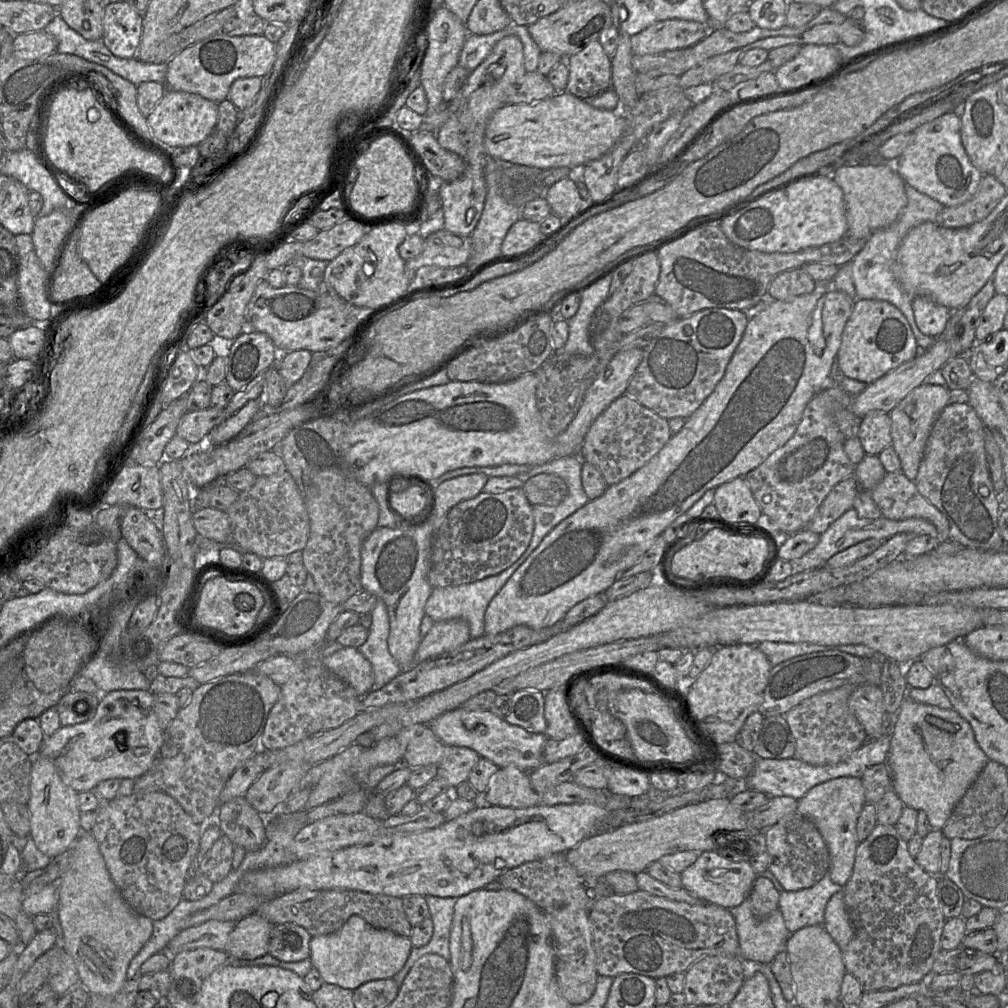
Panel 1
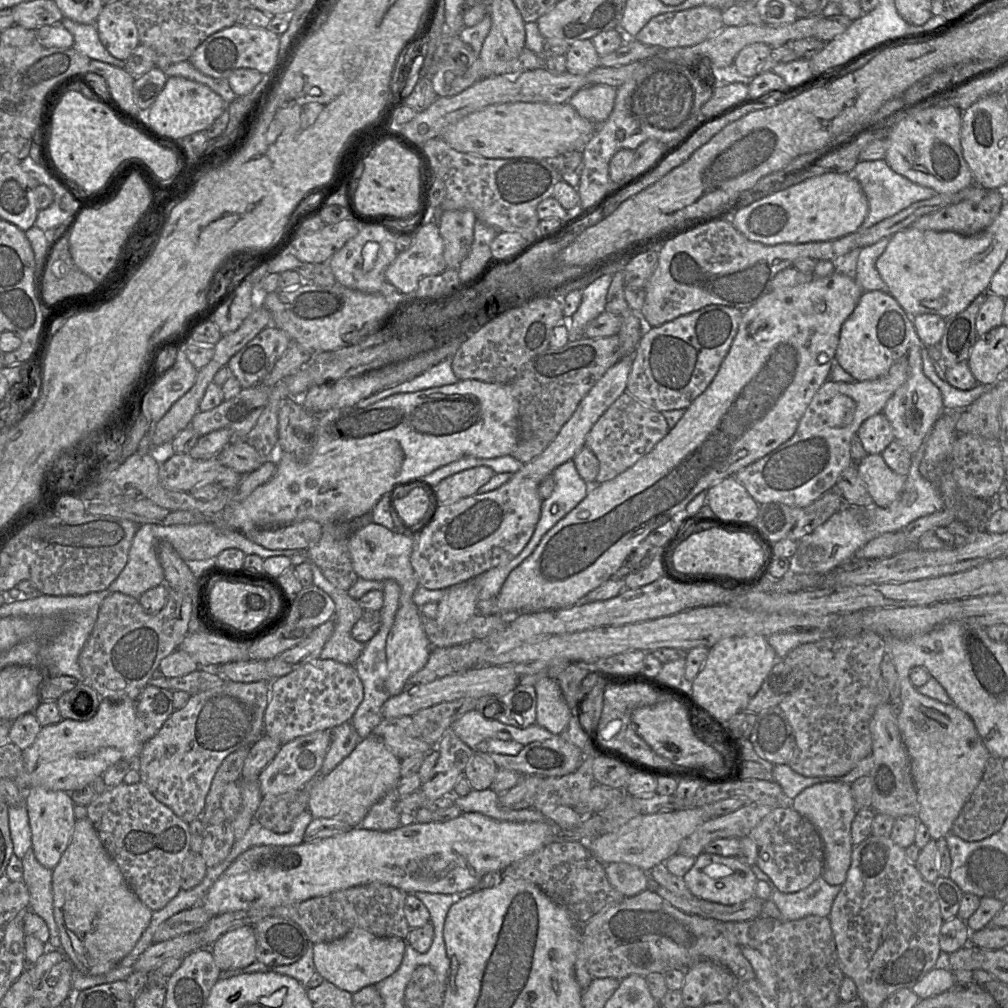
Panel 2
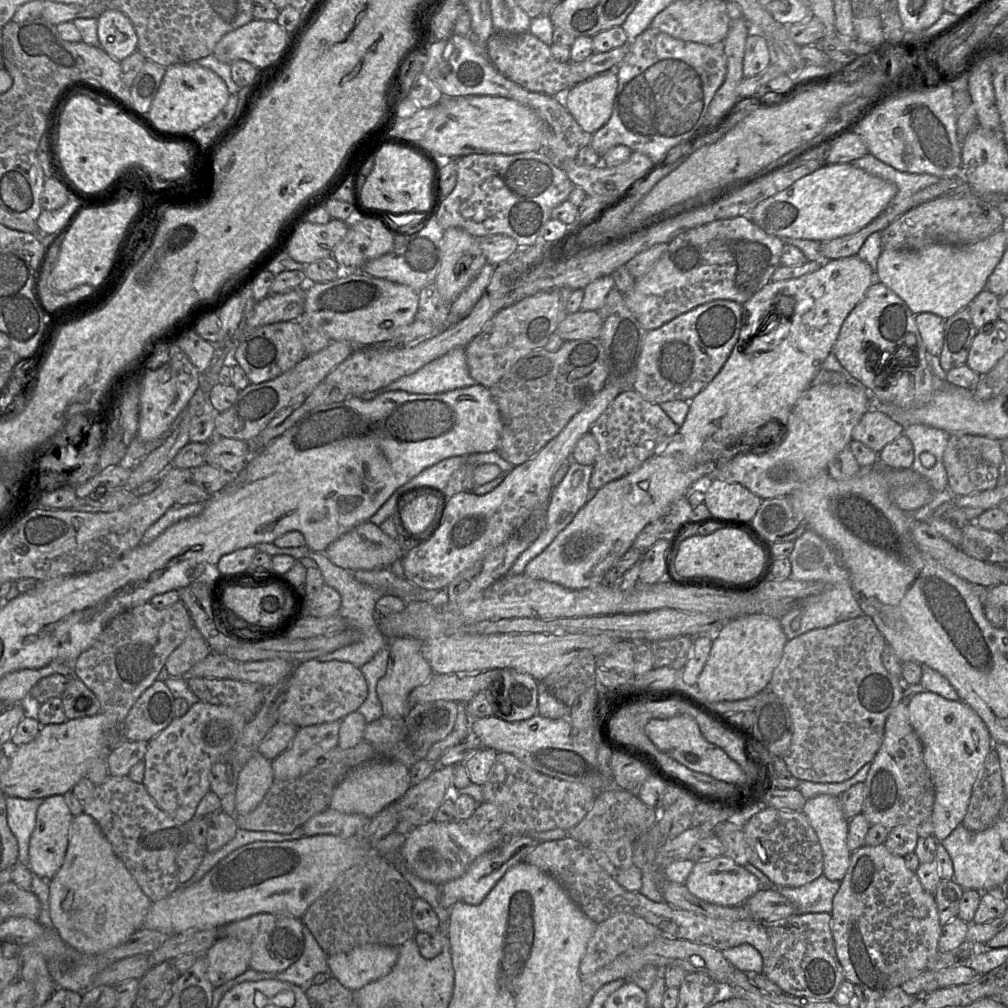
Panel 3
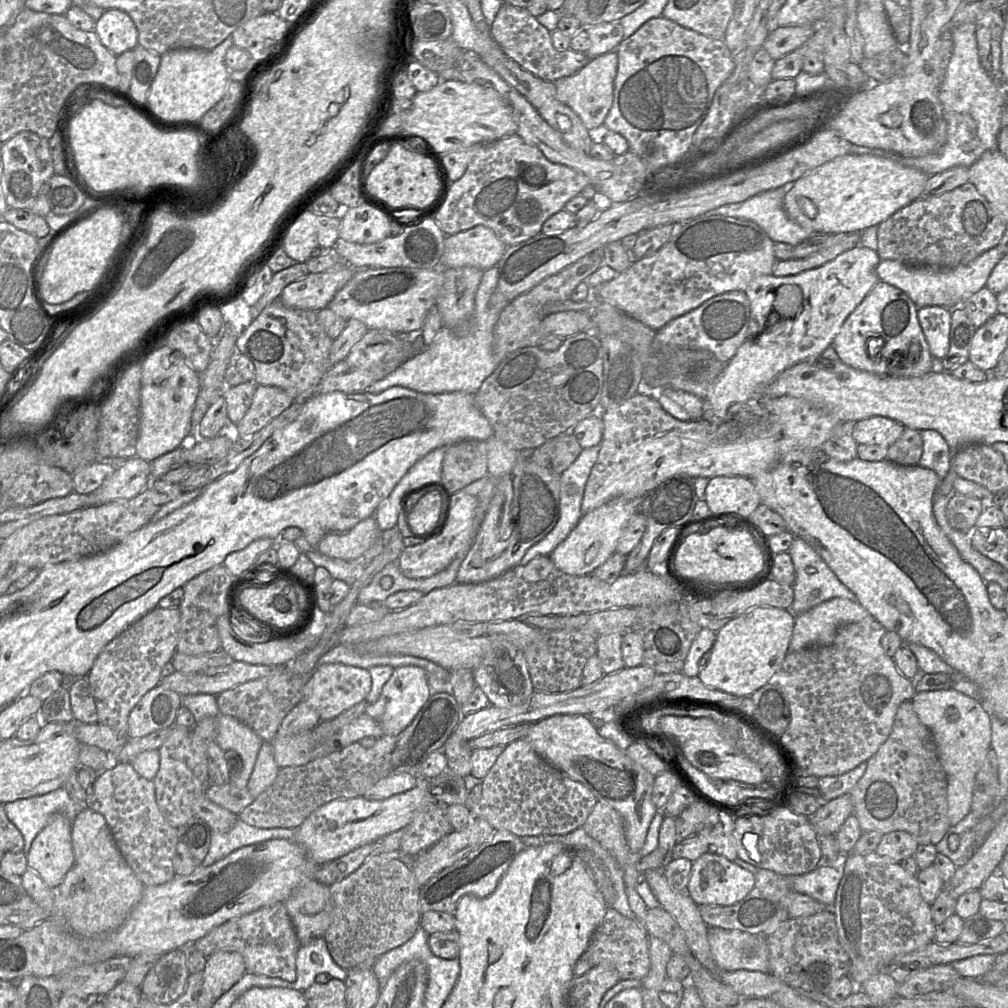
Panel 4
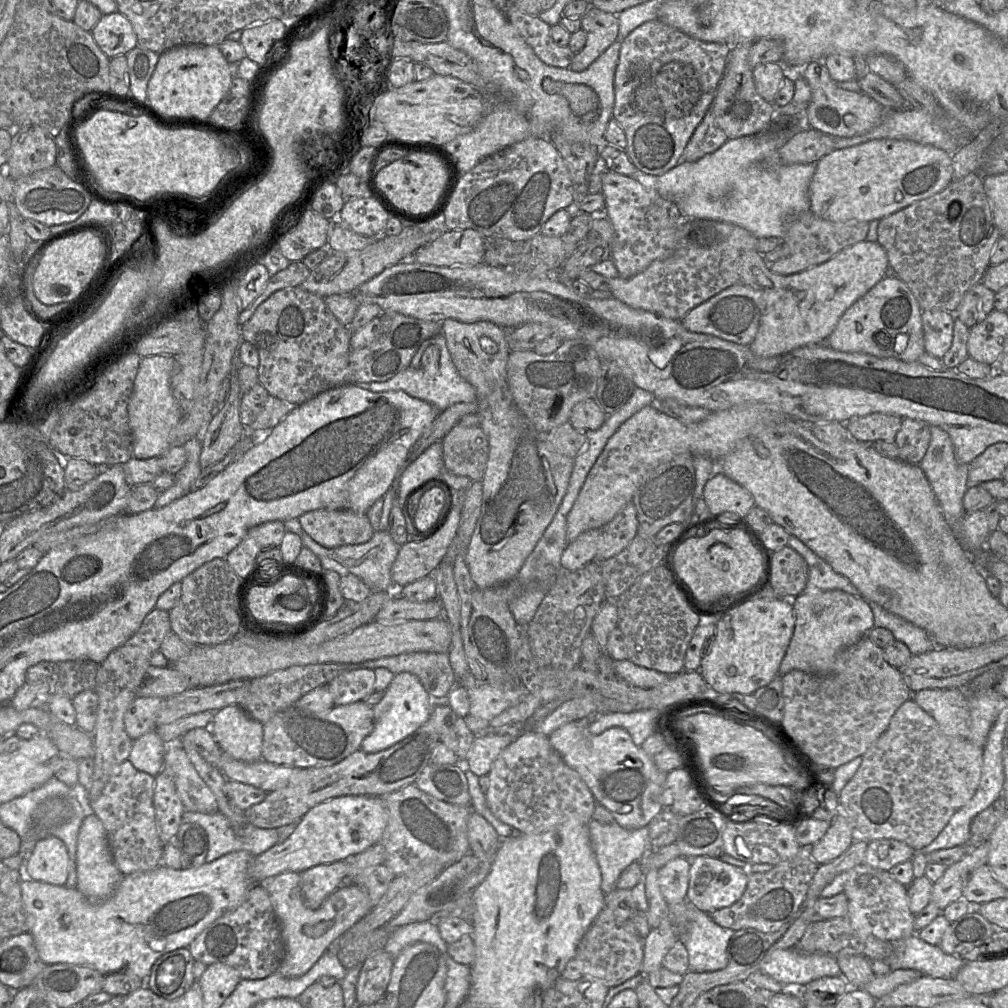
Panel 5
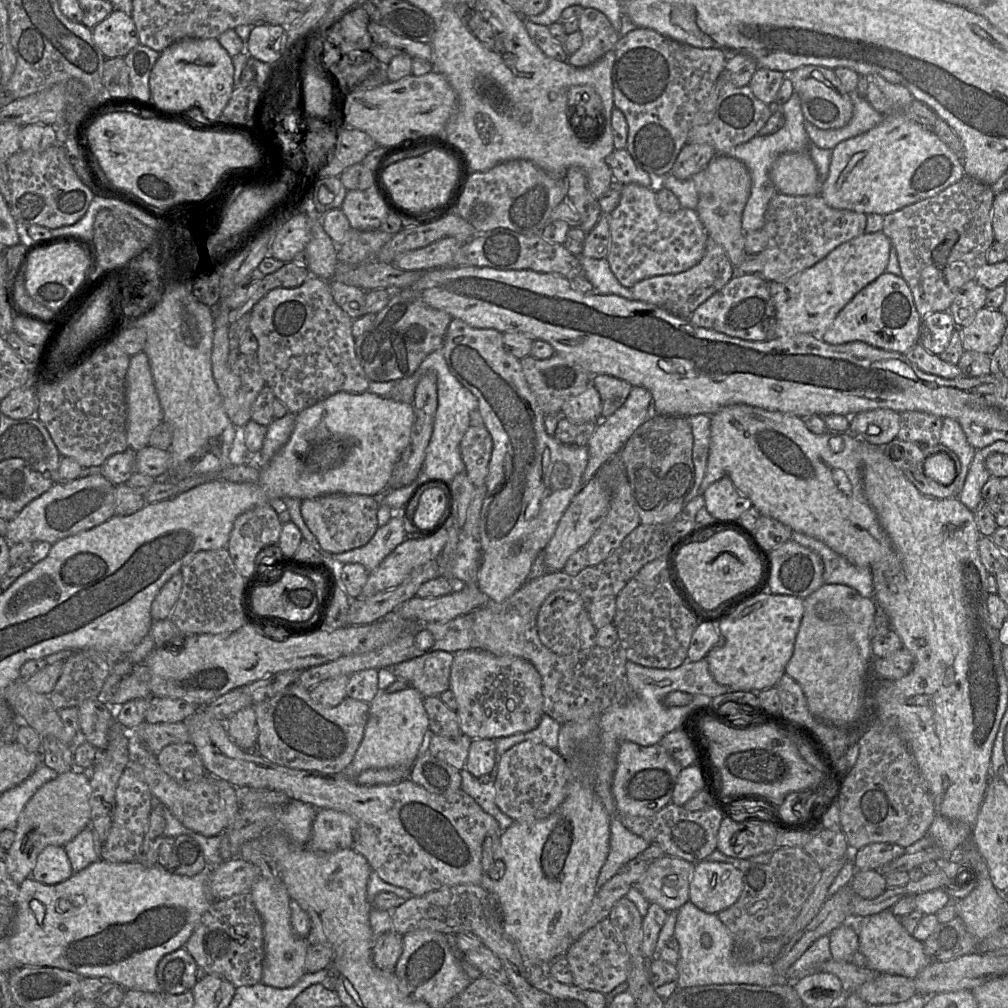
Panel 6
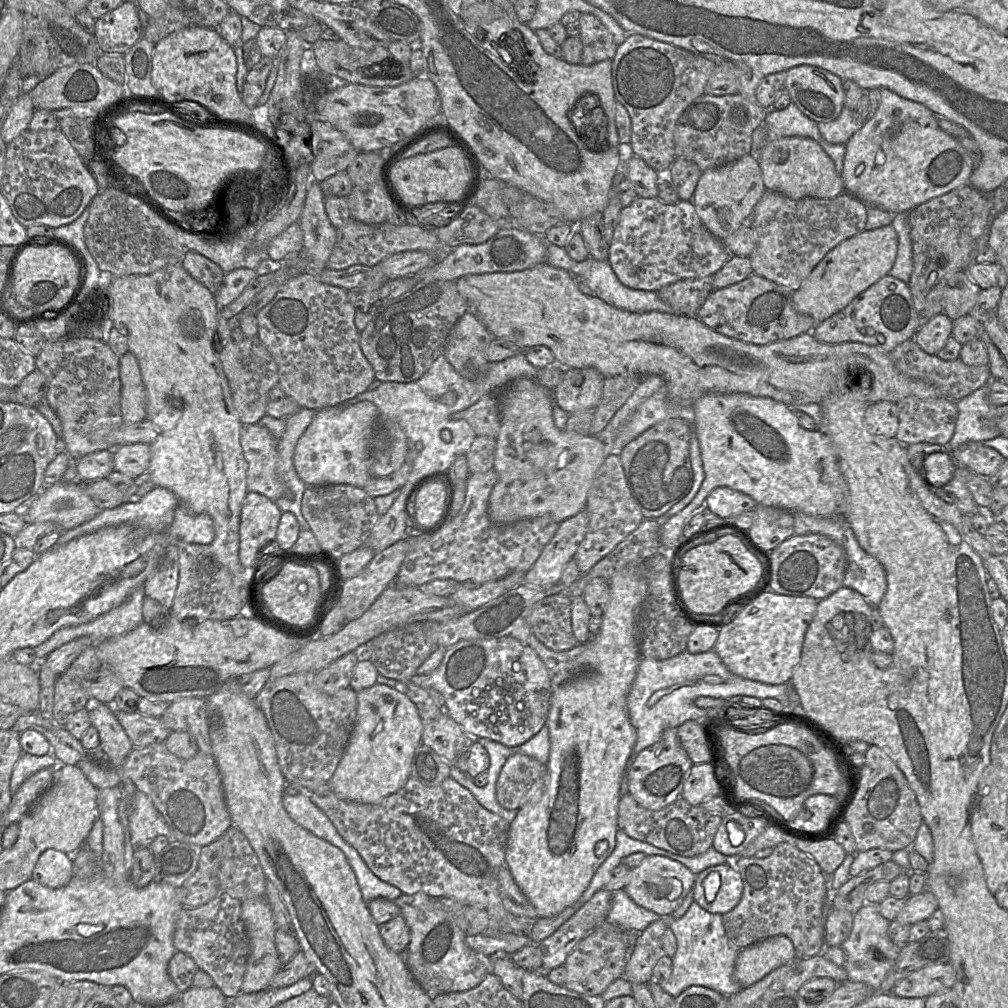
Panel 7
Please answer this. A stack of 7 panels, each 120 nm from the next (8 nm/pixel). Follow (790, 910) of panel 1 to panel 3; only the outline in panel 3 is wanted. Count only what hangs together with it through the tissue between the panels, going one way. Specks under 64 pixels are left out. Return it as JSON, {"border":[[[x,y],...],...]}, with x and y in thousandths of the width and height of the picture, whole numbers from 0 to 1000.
{"border":[[[816,867],[790,881],[768,879],[790,901],[791,906],[824,906],[825,895],[834,875],[823,874]]]}

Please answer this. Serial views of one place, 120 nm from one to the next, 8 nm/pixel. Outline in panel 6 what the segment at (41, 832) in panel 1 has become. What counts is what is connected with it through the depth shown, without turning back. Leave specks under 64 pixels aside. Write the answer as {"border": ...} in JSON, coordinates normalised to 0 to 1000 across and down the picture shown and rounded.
{"border":[[[49,838],[38,848],[30,870],[47,878],[55,878],[66,873],[72,866],[63,840]]]}

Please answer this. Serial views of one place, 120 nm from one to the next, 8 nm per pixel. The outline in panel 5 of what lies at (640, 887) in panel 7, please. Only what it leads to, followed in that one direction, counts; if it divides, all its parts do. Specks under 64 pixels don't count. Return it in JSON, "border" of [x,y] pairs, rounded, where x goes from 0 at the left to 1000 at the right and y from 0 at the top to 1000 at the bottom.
{"border":[[[672,850],[653,863],[655,884],[663,897],[673,897],[682,893],[686,854]]]}

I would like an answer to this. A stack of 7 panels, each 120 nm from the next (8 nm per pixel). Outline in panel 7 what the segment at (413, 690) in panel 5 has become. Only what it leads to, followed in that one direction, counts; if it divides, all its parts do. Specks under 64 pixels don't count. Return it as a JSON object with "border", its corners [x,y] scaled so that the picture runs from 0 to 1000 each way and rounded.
{"border":[[[373,678],[353,687],[353,690],[351,723],[325,777],[338,793],[371,798],[394,786],[404,776],[411,747],[419,737],[421,716],[406,691],[384,680]]]}

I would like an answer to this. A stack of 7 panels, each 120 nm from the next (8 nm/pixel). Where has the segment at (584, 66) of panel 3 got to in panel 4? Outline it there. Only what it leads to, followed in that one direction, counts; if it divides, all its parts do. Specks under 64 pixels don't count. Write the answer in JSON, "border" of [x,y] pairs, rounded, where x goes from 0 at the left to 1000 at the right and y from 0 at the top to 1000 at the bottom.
{"border":[[[499,2],[494,14],[486,26],[486,34],[498,51],[517,67],[530,75],[545,81],[563,76],[576,69],[586,59],[580,53],[567,49],[553,51],[547,42],[547,32],[523,9]]]}

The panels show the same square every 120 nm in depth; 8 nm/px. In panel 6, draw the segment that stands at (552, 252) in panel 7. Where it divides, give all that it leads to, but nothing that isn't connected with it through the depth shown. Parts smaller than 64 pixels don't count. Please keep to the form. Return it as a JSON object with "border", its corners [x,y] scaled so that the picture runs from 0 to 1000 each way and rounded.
{"border":[[[574,254],[574,258],[579,268],[579,275],[587,282],[589,291],[609,292],[628,298],[626,287],[614,281],[601,256]]]}

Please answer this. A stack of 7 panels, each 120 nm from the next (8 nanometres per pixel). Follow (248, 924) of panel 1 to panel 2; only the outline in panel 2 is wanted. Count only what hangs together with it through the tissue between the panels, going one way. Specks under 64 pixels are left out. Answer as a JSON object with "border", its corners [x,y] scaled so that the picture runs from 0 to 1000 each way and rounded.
{"border":[[[242,918],[220,927],[208,939],[219,963],[243,960],[255,953],[254,931],[250,918]]]}

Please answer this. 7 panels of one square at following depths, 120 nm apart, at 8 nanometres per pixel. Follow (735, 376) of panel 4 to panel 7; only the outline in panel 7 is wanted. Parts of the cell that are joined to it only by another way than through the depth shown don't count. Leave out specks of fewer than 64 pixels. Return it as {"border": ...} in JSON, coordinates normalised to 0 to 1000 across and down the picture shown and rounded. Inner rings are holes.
{"border":[[[744,153],[710,167],[696,171],[687,200],[698,224],[712,237],[718,238],[743,215],[759,190],[753,161]],[[879,223],[838,237],[823,248],[808,265],[796,283],[786,290],[791,310],[805,313],[813,320],[837,307],[848,295],[880,273],[890,253],[891,234],[885,224]]]}

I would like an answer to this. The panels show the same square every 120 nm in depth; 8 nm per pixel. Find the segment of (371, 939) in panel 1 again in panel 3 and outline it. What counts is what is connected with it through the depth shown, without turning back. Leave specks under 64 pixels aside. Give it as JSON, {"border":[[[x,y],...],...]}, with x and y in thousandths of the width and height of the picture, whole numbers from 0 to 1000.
{"border":[[[363,937],[345,944],[326,947],[328,969],[352,984],[363,976],[383,968],[395,952],[395,939]]]}

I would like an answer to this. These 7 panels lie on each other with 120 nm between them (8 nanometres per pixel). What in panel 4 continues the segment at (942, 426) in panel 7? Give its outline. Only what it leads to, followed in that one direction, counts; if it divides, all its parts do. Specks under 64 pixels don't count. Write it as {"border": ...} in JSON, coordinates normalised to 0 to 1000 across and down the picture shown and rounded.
{"border":[[[897,425],[894,433],[881,443],[879,455],[896,462],[910,461],[916,446],[916,438],[911,427]]]}

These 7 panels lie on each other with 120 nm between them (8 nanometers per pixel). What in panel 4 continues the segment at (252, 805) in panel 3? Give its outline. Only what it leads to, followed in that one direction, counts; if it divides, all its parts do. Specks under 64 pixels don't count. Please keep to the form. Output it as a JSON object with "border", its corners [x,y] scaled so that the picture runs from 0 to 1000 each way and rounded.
{"border":[[[261,736],[244,780],[248,788],[254,793],[271,777],[276,766],[277,761],[272,754],[270,740],[268,736]]]}

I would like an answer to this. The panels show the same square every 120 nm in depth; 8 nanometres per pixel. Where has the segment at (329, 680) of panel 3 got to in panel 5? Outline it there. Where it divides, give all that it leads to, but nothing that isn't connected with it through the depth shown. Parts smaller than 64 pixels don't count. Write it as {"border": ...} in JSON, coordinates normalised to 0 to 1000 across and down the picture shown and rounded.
{"border":[[[358,663],[341,666],[324,680],[332,700],[359,695],[371,687],[370,664]]]}

